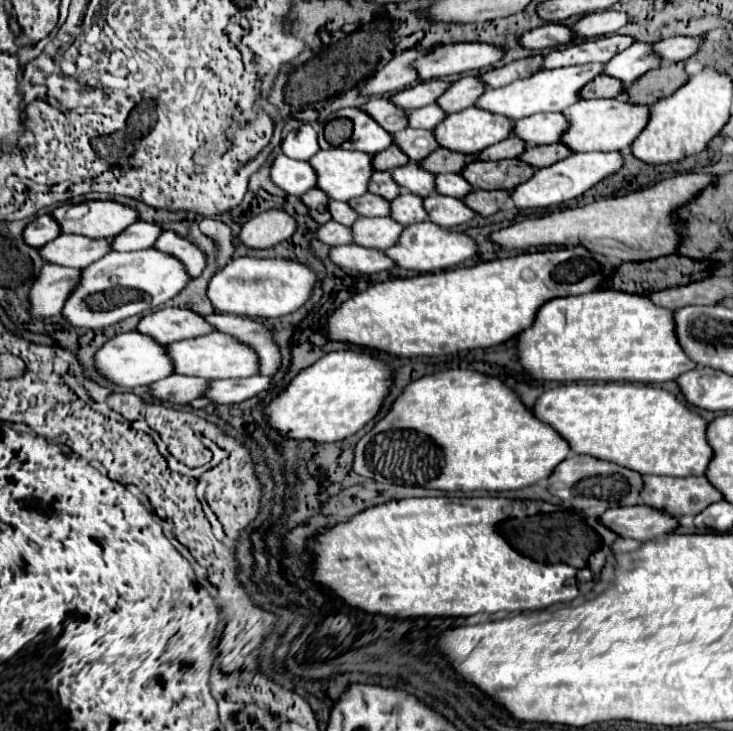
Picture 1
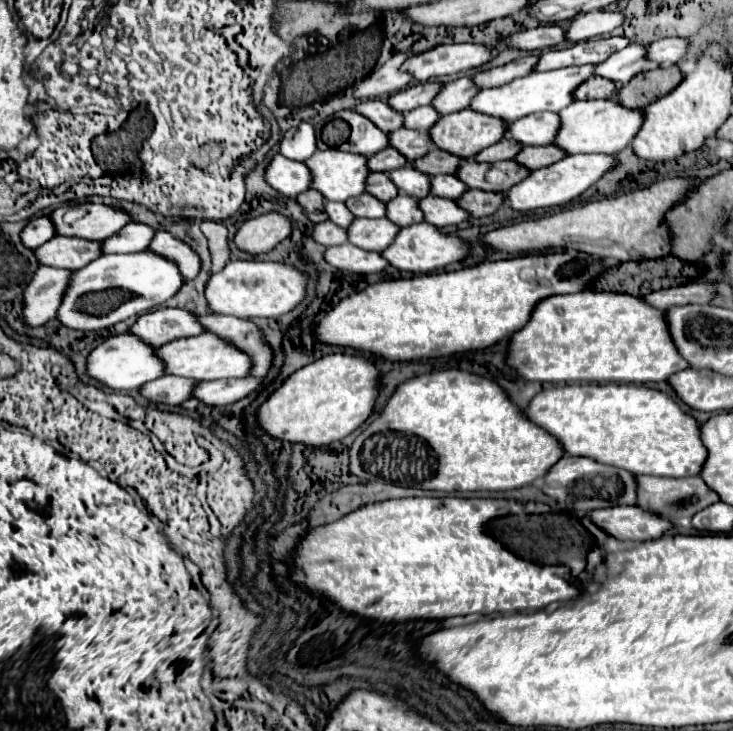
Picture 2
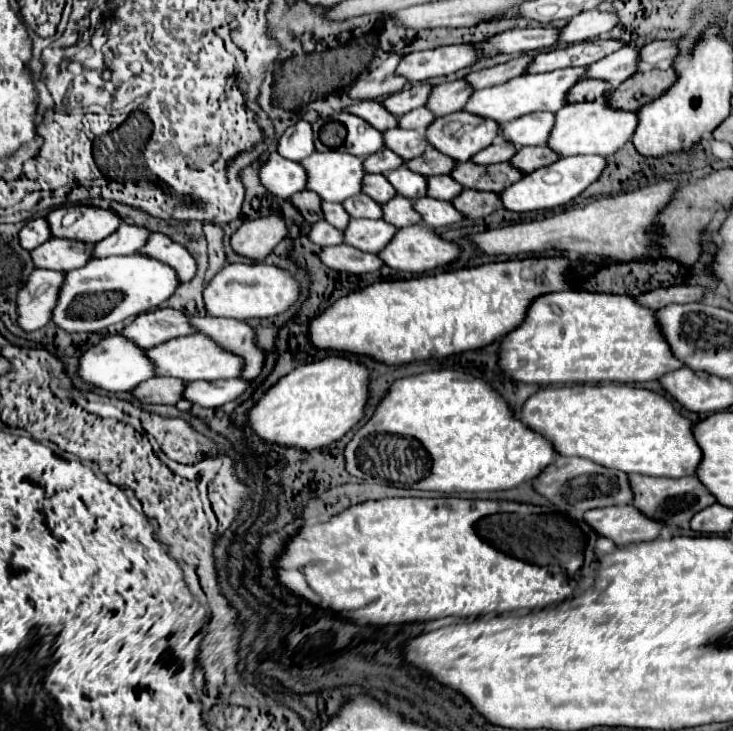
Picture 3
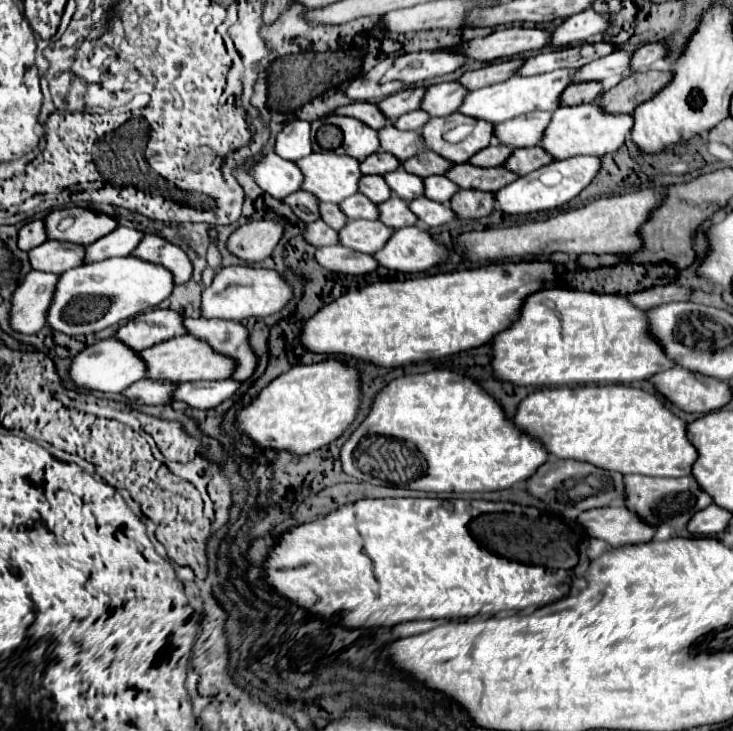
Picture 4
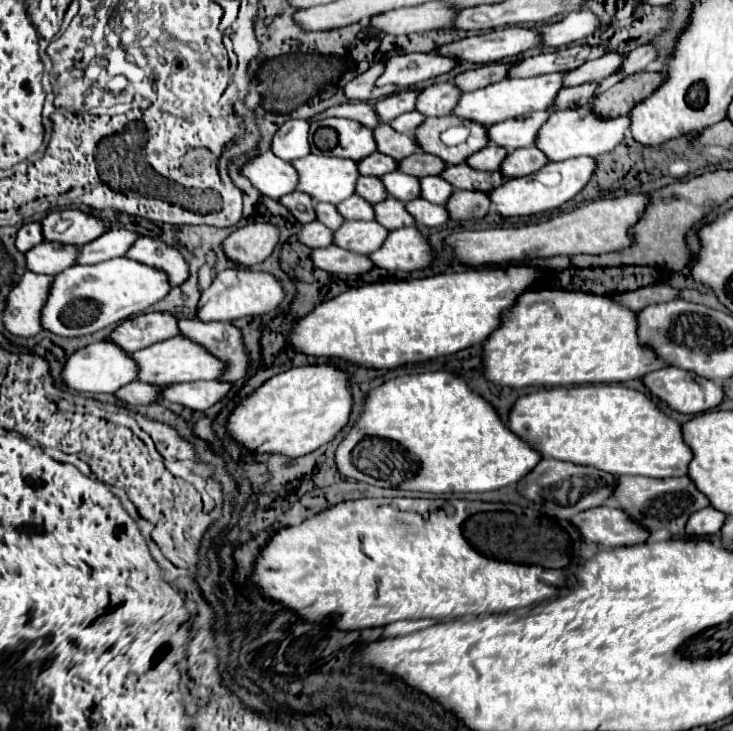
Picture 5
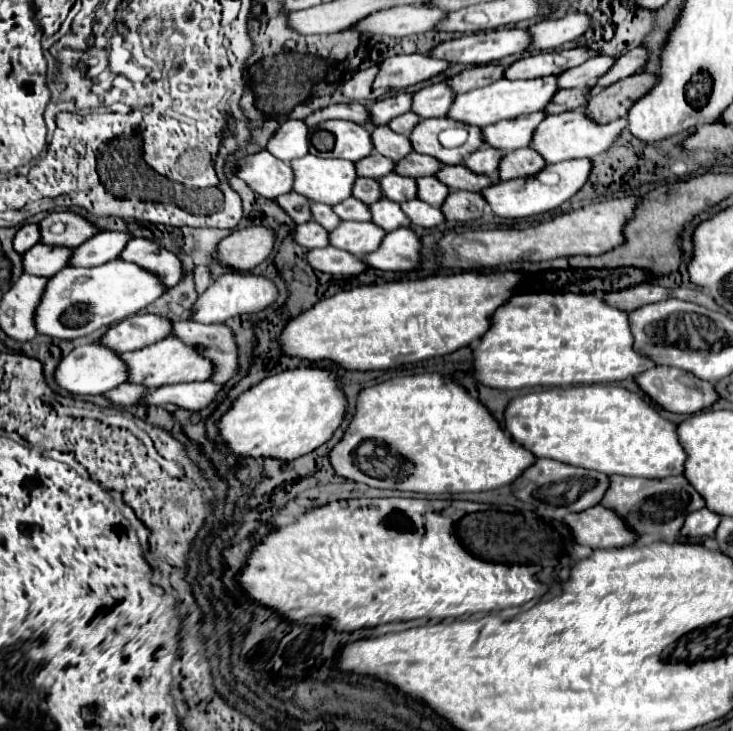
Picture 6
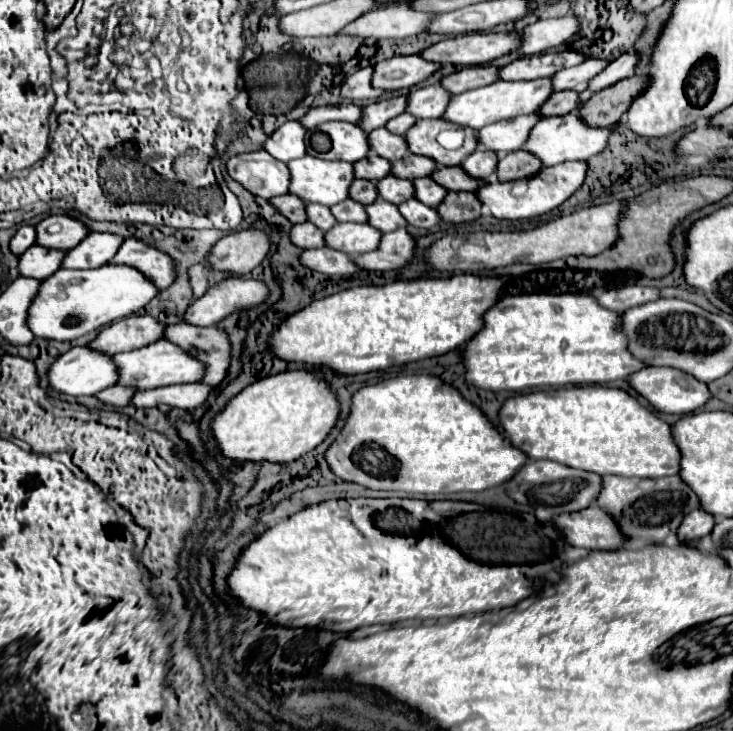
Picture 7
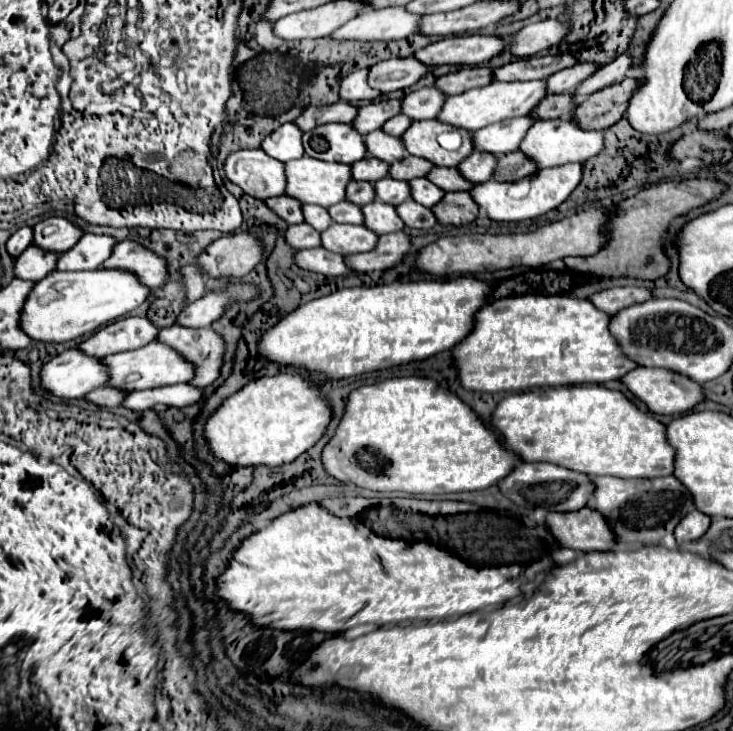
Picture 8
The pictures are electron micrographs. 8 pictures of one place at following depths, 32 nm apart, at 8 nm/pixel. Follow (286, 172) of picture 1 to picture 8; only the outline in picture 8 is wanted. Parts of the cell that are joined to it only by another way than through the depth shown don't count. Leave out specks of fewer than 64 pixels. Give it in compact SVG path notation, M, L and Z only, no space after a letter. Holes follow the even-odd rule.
M238 150L226 160L226 176L254 198L282 196L286 188L284 164L270 158L264 150Z

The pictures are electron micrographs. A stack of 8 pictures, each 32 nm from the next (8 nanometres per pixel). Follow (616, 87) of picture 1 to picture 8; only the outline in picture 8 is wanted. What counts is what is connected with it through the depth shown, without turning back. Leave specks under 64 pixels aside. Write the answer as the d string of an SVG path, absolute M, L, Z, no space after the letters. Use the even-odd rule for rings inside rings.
M572 92L568 94L548 94L534 110L532 116L536 116L536 120L548 120L548 118L564 118L568 116L572 110L576 108L576 104L572 104Z

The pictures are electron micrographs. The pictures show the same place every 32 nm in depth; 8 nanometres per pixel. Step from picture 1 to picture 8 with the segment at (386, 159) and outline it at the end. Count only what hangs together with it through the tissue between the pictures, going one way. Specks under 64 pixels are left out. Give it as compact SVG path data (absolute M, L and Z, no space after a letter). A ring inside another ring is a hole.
M366 156L360 162L352 164L352 178L354 180L366 180L366 182L376 182L384 176L388 176L388 164L384 160L376 160L376 156Z

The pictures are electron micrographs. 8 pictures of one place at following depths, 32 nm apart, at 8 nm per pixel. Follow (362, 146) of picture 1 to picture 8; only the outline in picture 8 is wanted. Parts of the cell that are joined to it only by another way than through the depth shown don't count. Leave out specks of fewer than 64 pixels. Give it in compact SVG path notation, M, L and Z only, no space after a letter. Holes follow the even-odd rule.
M322 124L320 128L314 128L312 132L304 134L304 148L306 148L306 154L312 158L328 160L328 162L346 162L346 164L354 164L362 160L368 152L364 148L364 136L356 132L352 124ZM314 134L320 134L330 142L328 152L314 152L310 148L308 140Z

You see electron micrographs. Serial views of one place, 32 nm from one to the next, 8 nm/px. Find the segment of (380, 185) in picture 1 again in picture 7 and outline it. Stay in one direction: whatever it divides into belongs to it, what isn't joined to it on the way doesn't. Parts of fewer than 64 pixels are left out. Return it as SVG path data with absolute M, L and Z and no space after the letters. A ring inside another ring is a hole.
M354 180L350 186L350 198L354 198L360 204L372 204L378 198L376 182L368 180Z

